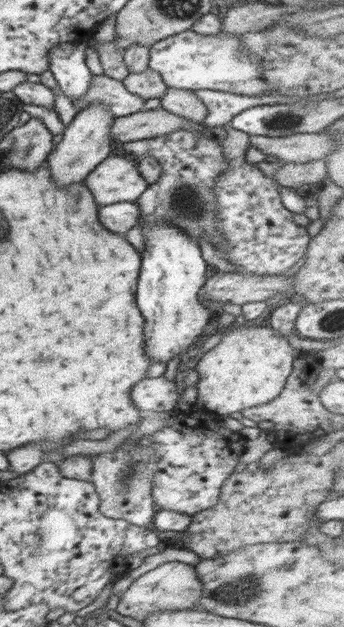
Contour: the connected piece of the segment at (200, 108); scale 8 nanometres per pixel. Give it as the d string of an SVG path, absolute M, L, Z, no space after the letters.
M169 87L160 99L160 105L169 113L201 123L208 114L206 105L189 89Z

